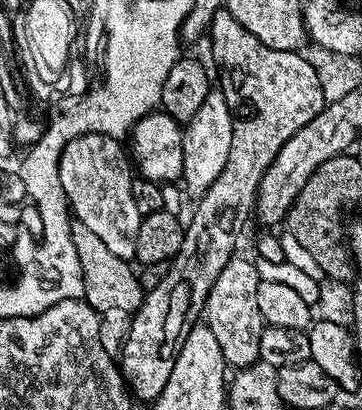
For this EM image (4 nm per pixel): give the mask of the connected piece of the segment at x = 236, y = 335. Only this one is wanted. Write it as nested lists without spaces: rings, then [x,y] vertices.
[[[233,257],[226,269],[218,273],[218,281],[214,281],[208,300],[204,302],[203,318],[206,320],[206,326],[214,333],[218,349],[222,349],[222,357],[229,368],[249,367],[260,358],[259,339],[266,326],[258,309],[260,282],[251,258]]]

